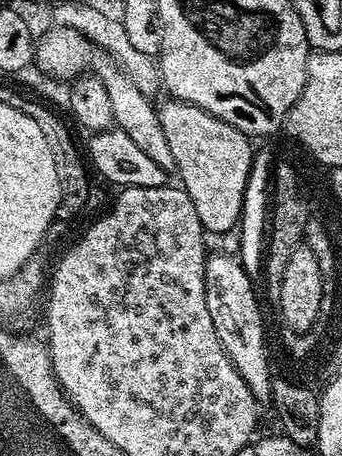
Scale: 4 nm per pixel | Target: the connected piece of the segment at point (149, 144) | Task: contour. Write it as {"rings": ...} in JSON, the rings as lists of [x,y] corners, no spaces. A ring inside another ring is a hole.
{"rings":[[[56,27],[48,32],[43,40],[38,40],[34,66],[40,67],[45,74],[64,81],[70,81],[76,75],[94,72],[105,85],[105,89],[109,89],[109,101],[113,101],[114,126],[130,137],[148,157],[153,157],[157,165],[174,168],[173,153],[169,153],[169,141],[165,141],[165,129],[161,129],[156,104],[141,94],[137,85],[129,81],[129,77],[124,71],[120,71],[118,63],[114,62],[110,55],[90,43],[84,35],[68,27]]]}

